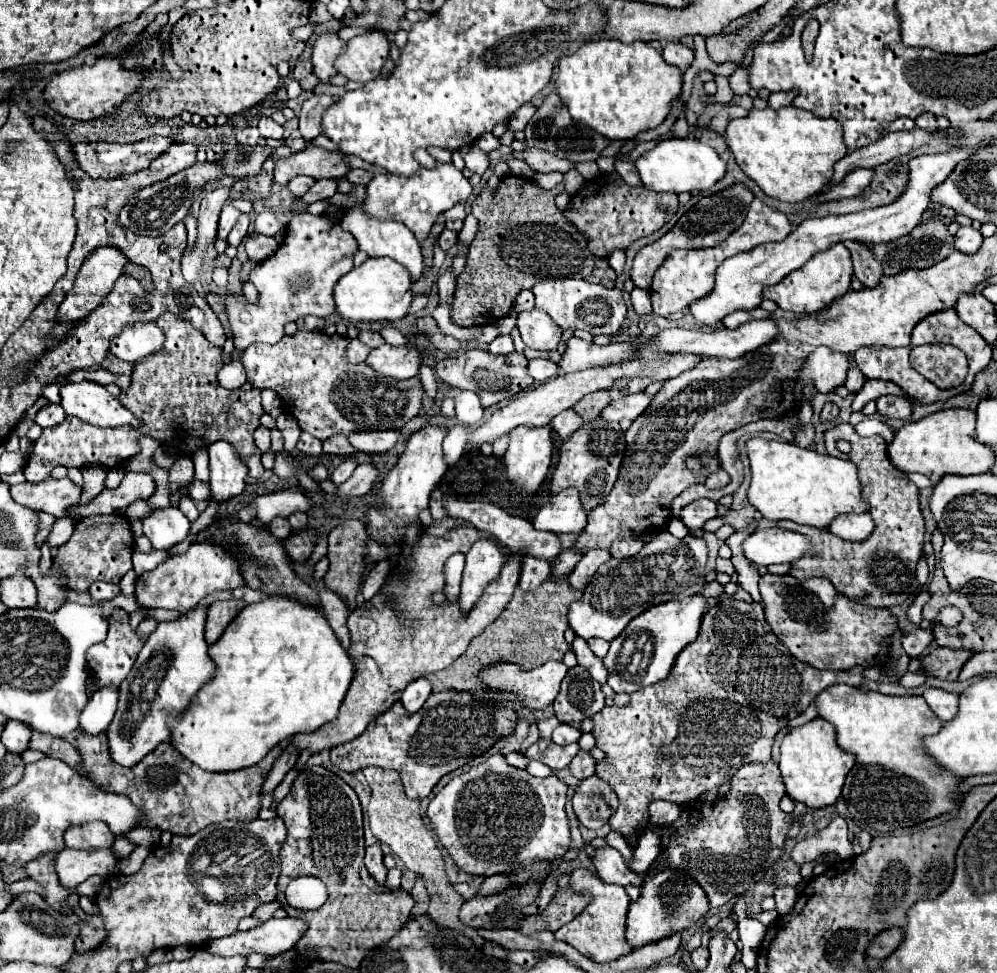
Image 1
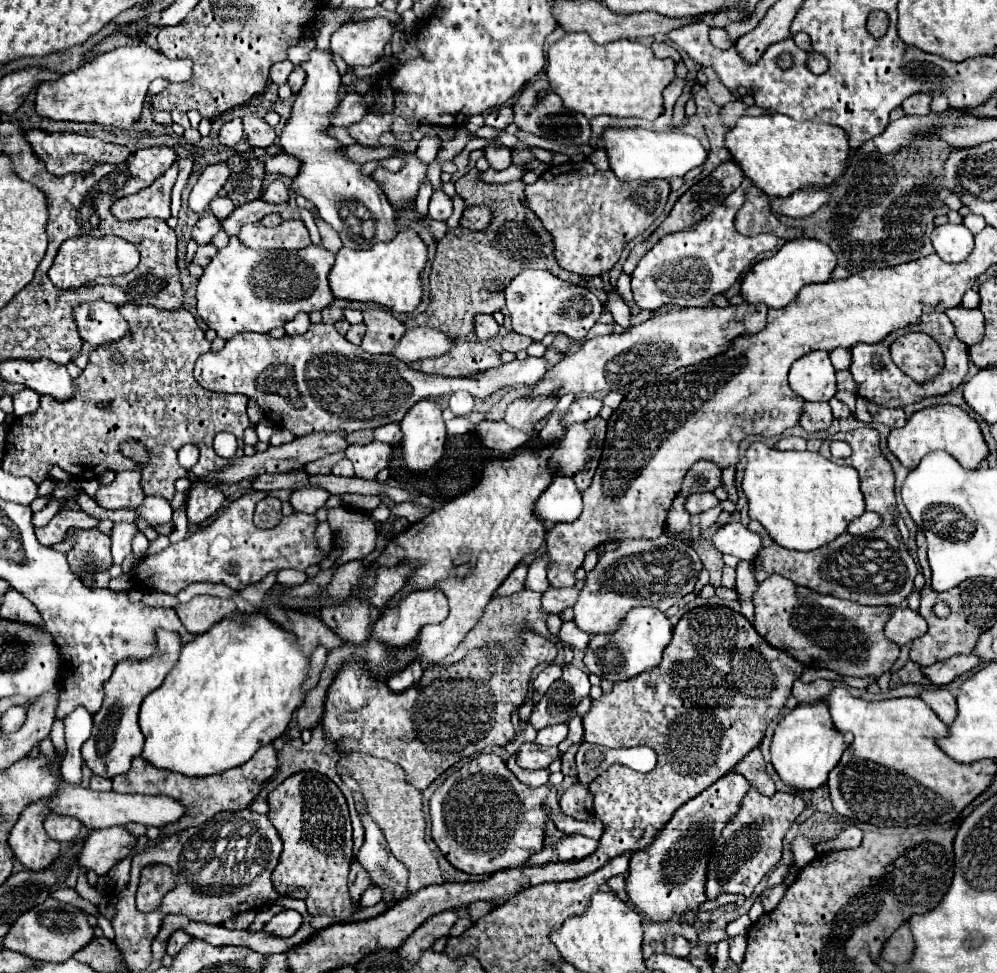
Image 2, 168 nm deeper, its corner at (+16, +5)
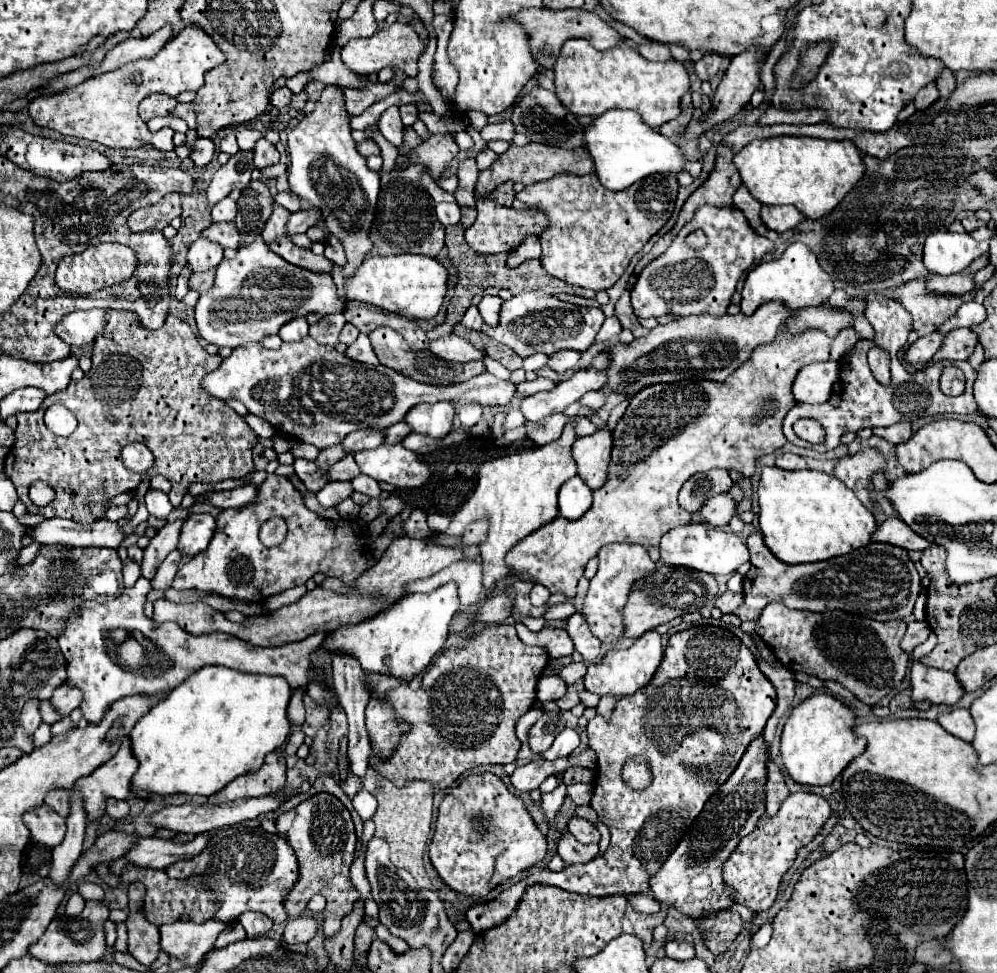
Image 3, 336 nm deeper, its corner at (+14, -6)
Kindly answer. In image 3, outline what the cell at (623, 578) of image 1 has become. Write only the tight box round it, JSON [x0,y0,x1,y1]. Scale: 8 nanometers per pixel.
[622,565,718,639]

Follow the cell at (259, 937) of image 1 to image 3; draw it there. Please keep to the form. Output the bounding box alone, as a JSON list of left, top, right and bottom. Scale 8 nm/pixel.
[284,915,318,945]

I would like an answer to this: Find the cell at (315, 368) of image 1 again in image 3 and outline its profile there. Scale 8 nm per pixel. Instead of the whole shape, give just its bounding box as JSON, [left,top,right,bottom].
[202,337,516,449]

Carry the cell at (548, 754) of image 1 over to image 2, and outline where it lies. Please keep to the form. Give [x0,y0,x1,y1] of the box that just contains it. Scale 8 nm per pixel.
[516,742,560,770]

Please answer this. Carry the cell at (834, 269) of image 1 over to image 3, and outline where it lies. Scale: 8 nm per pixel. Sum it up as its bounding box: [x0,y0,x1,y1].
[740,243,834,315]

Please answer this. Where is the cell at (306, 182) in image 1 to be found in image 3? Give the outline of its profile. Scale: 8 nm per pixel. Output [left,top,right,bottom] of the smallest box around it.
[262,203,290,241]

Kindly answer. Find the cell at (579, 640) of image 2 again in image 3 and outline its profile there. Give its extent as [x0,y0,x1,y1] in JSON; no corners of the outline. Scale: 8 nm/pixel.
[516,623,574,657]

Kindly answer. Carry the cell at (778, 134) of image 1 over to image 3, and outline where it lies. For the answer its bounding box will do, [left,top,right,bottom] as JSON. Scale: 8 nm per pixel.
[734,135,864,219]

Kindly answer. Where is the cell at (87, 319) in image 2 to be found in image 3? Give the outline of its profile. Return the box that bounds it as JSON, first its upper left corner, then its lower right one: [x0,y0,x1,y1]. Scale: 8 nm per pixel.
[56,309,106,349]

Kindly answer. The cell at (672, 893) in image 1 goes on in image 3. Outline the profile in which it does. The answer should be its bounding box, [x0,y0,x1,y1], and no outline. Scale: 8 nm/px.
[650,735,766,919]

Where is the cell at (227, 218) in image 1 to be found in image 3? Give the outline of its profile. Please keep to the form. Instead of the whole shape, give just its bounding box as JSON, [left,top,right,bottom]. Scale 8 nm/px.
[186,237,222,271]

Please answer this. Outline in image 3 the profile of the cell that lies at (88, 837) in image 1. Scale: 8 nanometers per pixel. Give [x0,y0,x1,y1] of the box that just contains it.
[24,805,66,849]

